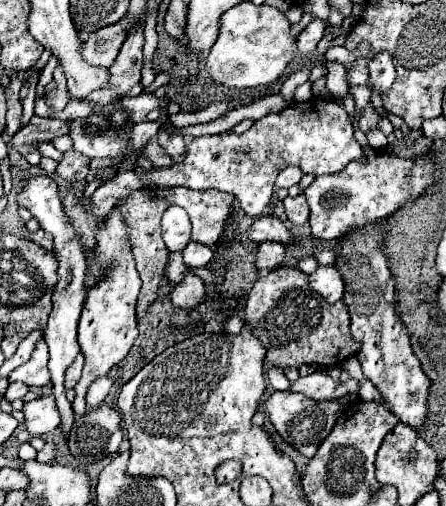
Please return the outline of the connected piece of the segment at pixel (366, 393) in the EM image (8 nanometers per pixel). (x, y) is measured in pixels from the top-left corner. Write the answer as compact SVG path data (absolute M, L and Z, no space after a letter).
M361 381L361 389L359 389L359 397L361 397L364 401L379 401L383 407L387 410L390 410L389 405L383 399L381 399L381 395L377 395L377 389L369 383L369 381Z

